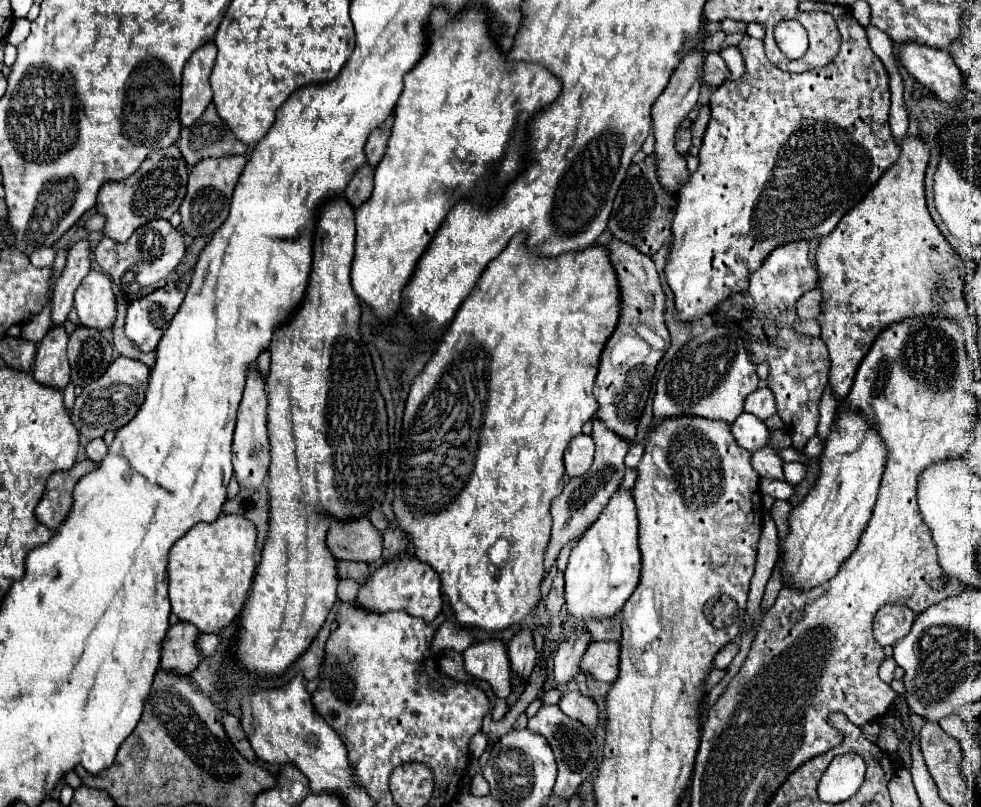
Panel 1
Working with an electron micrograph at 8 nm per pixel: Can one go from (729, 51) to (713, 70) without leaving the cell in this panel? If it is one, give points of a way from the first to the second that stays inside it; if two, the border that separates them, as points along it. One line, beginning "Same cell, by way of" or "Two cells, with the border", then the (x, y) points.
Two cells, with the border (720, 53), (720, 56), (724, 59), (724, 62), (726, 62), (728, 68), (730, 69), (731, 76), (729, 77), (729, 81)

